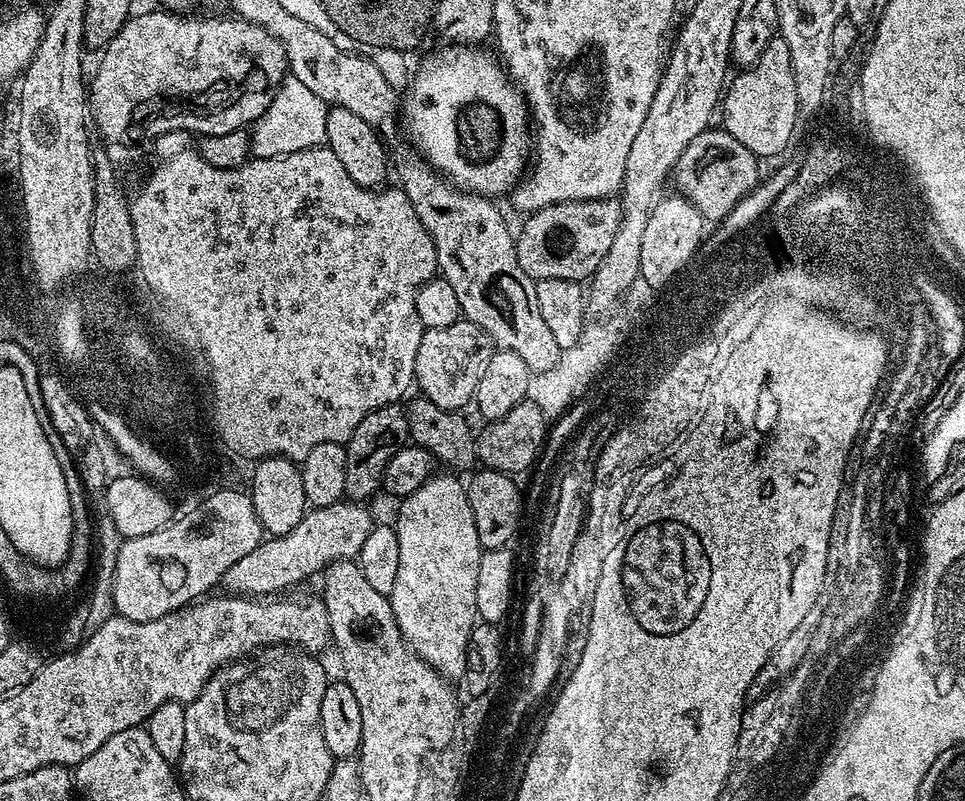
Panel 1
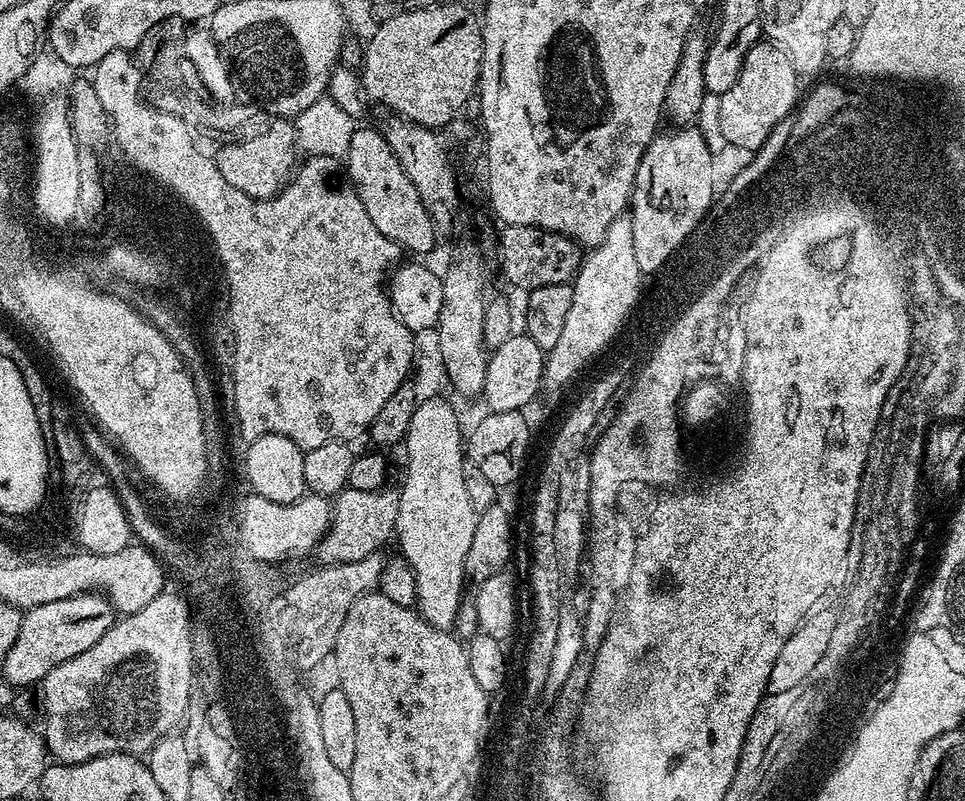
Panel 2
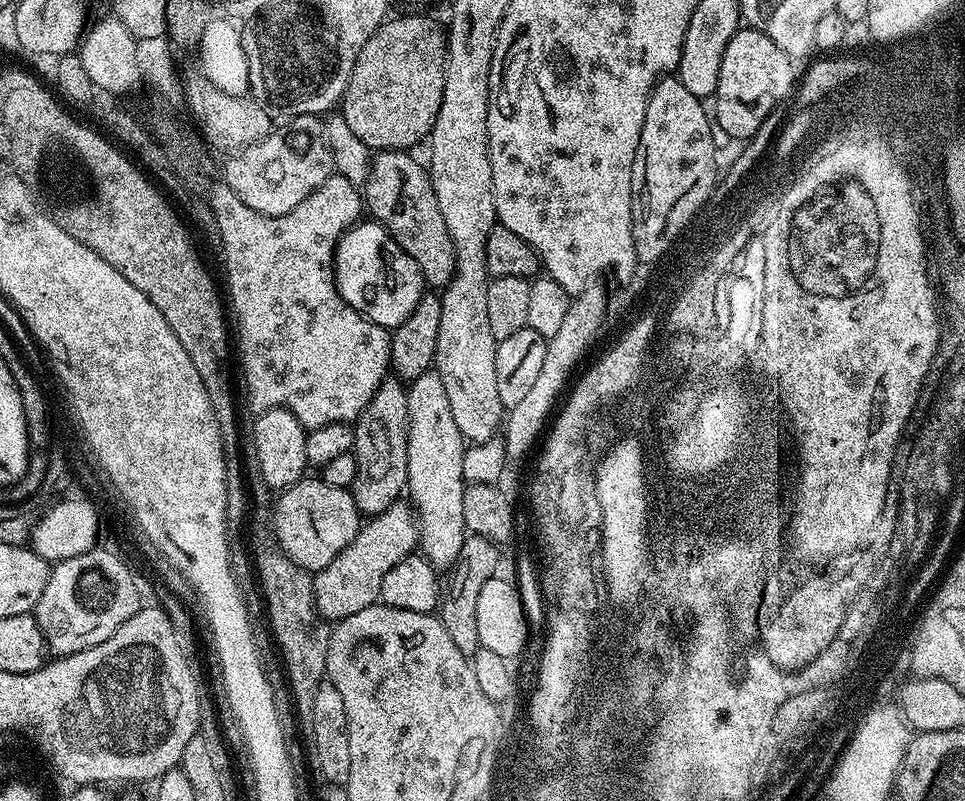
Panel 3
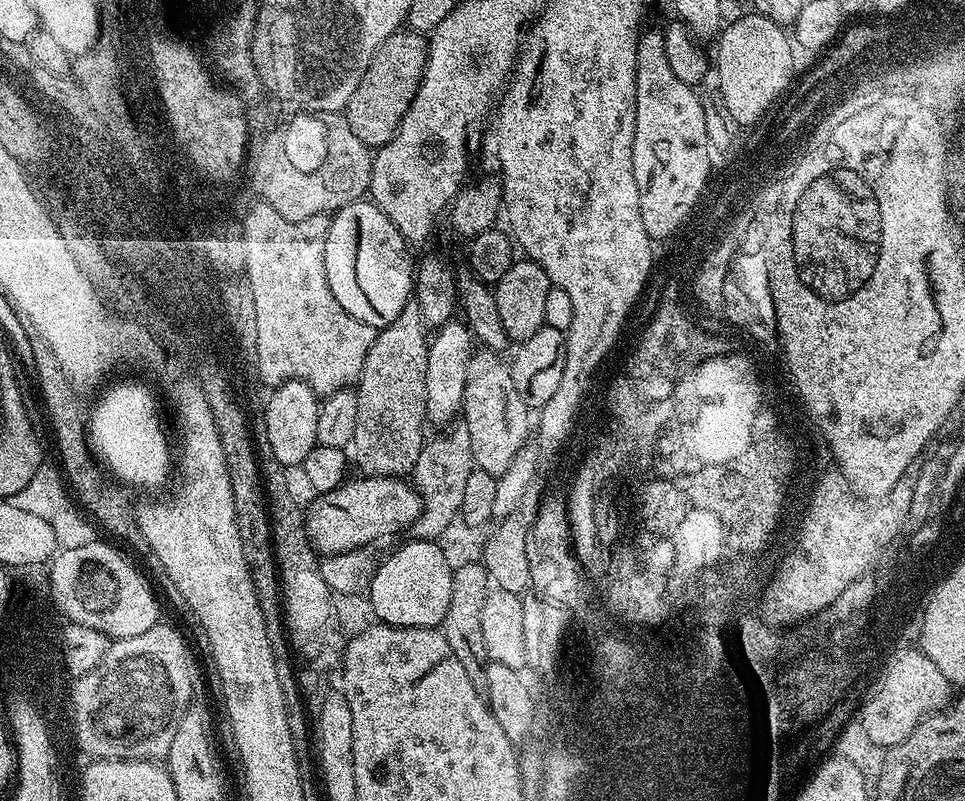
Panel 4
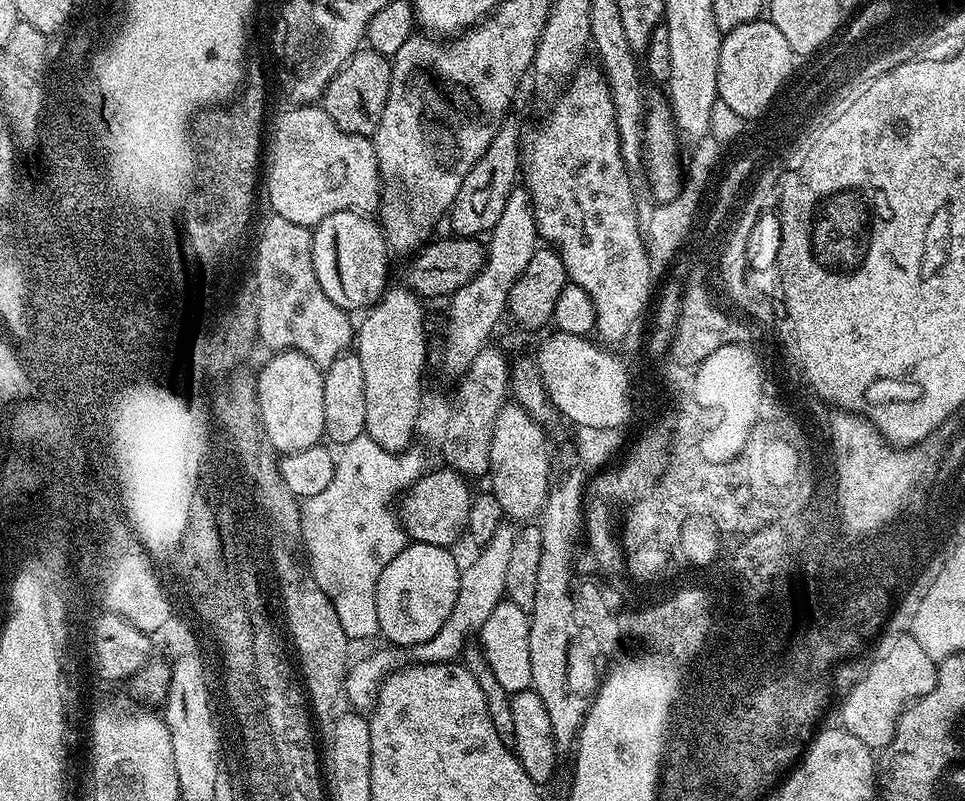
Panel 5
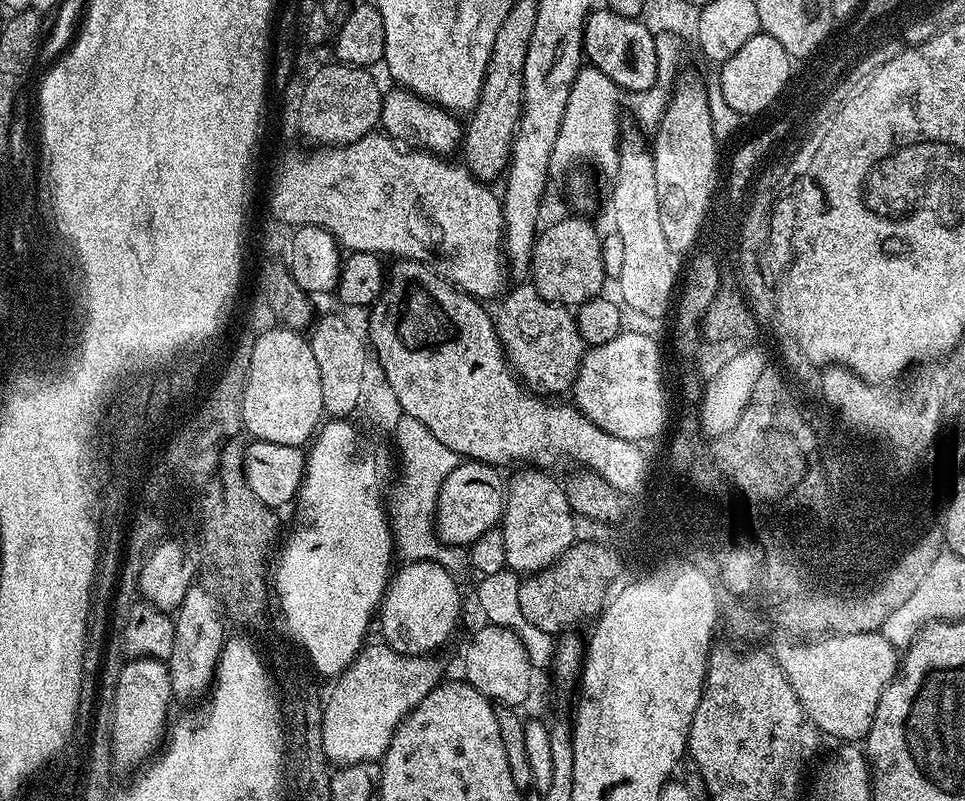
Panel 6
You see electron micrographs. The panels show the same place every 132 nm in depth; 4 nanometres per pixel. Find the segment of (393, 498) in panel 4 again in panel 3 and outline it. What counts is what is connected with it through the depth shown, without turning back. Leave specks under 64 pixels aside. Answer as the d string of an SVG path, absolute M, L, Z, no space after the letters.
M322 478L308 479L297 480L275 497L274 527L276 542L284 553L295 564L315 574L330 566L330 562L354 542L362 523L362 513L349 489L330 486Z

